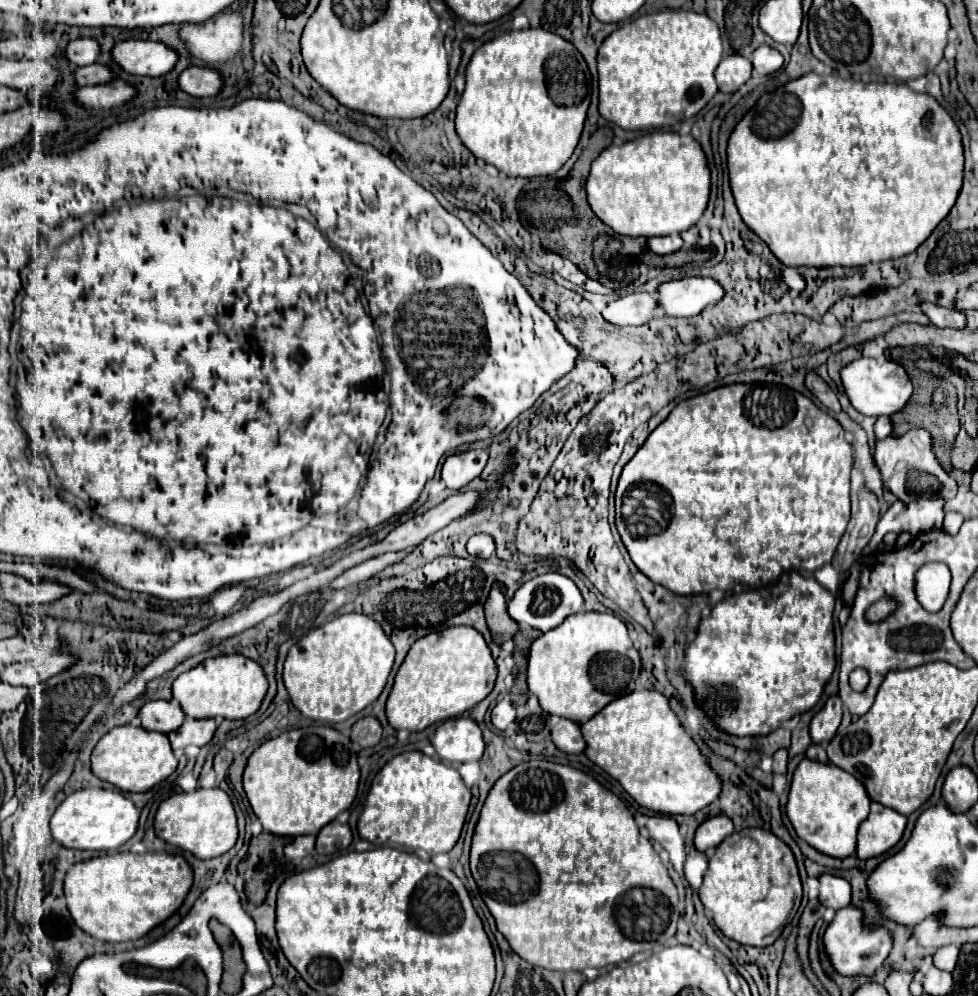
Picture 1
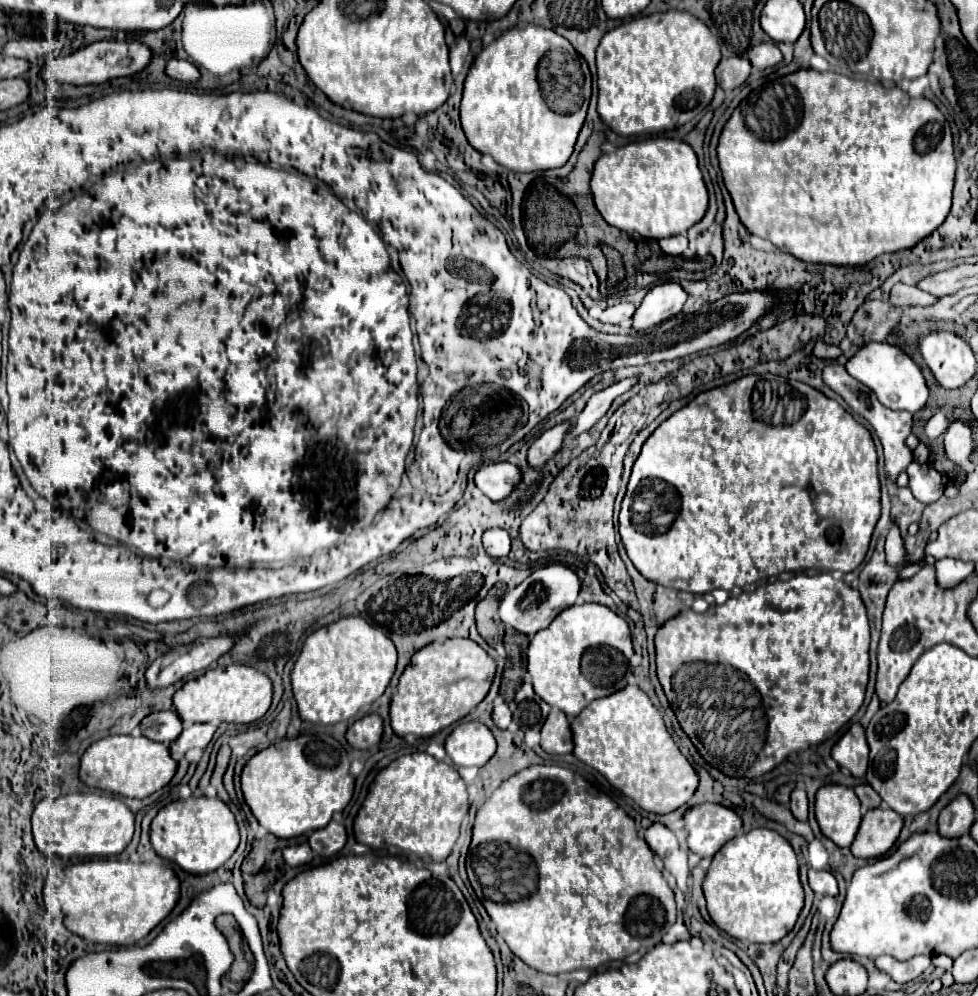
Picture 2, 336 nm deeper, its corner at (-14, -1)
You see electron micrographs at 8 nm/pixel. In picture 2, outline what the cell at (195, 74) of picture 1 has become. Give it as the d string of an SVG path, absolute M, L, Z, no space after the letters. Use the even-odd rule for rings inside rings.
M172 58L166 62L166 74L174 80L182 80L182 82L194 82L200 78L200 72L198 68L188 62L188 60L178 60L178 58Z

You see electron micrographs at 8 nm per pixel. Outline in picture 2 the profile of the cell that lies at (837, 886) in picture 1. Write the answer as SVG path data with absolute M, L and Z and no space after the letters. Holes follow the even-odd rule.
M808 870L808 884L810 888L816 892L816 894L822 894L822 896L838 896L838 884L836 884L836 878L828 872L828 870L822 870L822 872L816 872L816 870Z

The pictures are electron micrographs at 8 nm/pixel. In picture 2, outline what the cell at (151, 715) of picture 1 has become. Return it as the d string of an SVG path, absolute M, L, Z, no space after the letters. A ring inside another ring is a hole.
M174 710L152 712L140 722L140 730L146 738L162 744L170 744L182 732L182 722Z

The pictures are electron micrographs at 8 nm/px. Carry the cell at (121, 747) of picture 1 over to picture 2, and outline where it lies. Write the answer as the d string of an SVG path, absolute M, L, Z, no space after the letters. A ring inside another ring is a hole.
M108 736L88 746L80 758L78 778L94 788L120 794L126 798L146 798L166 786L176 772L168 746L148 740L146 736Z

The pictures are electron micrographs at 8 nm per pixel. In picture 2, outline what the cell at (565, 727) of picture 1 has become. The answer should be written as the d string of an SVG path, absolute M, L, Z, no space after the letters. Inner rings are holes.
M552 708L550 716L546 718L546 724L542 724L542 740L540 746L548 754L570 754L572 744L572 732L570 722L562 714L562 710Z

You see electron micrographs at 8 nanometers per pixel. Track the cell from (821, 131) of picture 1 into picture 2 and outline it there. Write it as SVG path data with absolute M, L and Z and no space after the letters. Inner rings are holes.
M814 54L810 60L811 68L800 68L788 76L784 76L784 82L796 88L802 114L796 126L788 126L790 120L790 106L784 106L782 112L774 112L774 108L762 108L760 106L760 90L754 90L740 102L740 106L732 112L730 120L724 124L720 140L718 140L718 166L722 170L724 186L732 196L734 208L738 216L742 218L742 224L748 228L750 234L756 234L760 238L770 240L774 246L778 246L782 252L788 252L804 262L820 262L820 264L866 264L874 260L880 254L896 252L902 248L912 248L922 238L932 234L948 216L950 204L952 204L952 188L954 188L954 172L956 172L956 158L954 158L954 144L952 144L952 132L950 124L944 118L944 114L936 108L934 102L928 98L910 98L900 88L884 88L880 84L872 84L866 80L852 80L848 76L830 72L829 64L822 57Z

